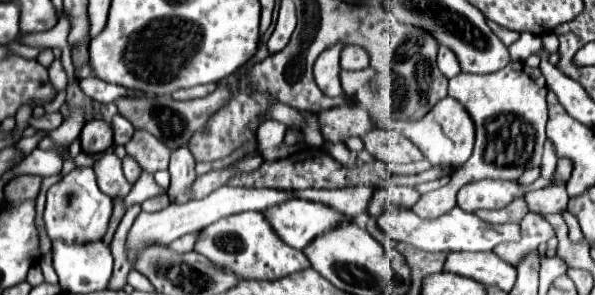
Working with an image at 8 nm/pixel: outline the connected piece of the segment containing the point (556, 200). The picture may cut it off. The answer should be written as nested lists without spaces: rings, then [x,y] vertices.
[[[559,158],[557,162],[557,174],[555,174],[555,182],[549,188],[541,188],[541,190],[533,190],[525,194],[525,202],[529,212],[533,214],[561,214],[567,210],[567,190],[565,184],[571,176],[571,162],[567,158]]]

